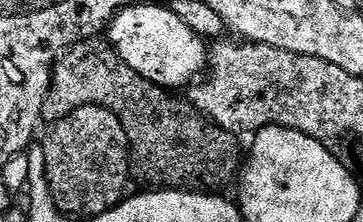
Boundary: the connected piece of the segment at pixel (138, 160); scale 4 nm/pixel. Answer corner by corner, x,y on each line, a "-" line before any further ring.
105,39
83,40
66,49
54,65
42,120
53,122
85,104
98,104
120,118
130,143
130,174
142,186
183,192
222,190
239,175
244,160
239,137
206,119
193,104
174,96
177,95
136,74

